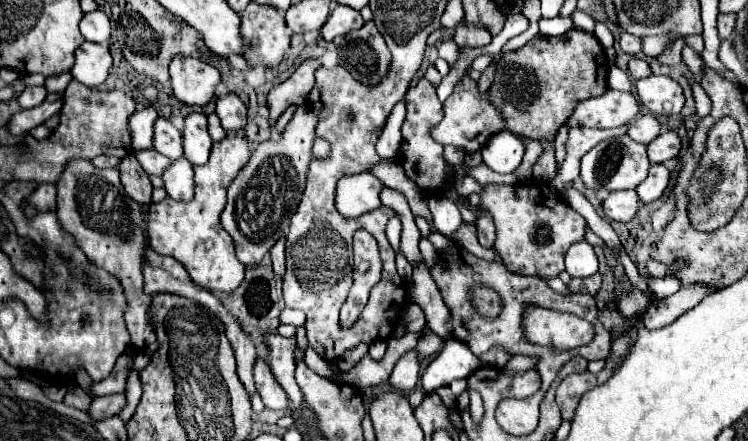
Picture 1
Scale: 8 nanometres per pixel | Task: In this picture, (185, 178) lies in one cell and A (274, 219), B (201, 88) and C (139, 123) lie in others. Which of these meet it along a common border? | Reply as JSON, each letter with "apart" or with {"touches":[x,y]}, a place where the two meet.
{"A":"apart","B":"apart","C":"apart"}

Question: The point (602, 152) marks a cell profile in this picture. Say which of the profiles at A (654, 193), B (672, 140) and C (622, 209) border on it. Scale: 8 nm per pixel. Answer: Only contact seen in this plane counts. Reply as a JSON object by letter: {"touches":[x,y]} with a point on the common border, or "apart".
{"A":{"touches":[644,179]},"B":{"touches":[647,154]},"C":{"touches":[622,189]}}

